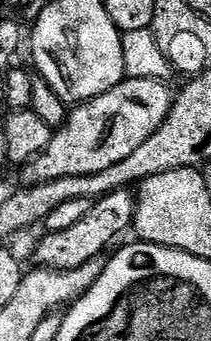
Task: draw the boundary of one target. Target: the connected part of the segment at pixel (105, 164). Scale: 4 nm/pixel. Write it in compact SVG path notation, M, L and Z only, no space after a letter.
M125 77L124 81L110 88L110 92L79 103L73 109L76 111L65 120L64 127L53 133L50 144L32 159L27 167L27 181L35 184L58 180L62 176L90 176L126 160L126 156L130 156L134 148L142 148L166 120L174 94L164 85L158 78Z

